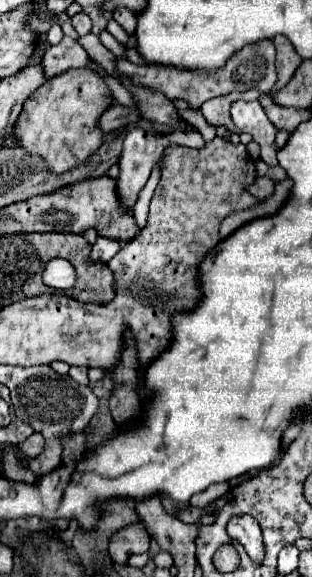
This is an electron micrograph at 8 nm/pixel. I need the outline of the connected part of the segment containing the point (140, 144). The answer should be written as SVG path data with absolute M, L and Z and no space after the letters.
M134 127L134 129L130 129L126 133L124 149L122 149L122 155L120 155L120 175L118 175L118 195L120 195L120 201L122 201L122 205L126 209L134 207L134 203L138 199L138 193L144 187L144 183L148 181L154 163L162 157L164 149L169 145L202 148L205 145L205 141L202 135L196 131L175 131L167 135L160 135L160 133L146 133L144 129Z

